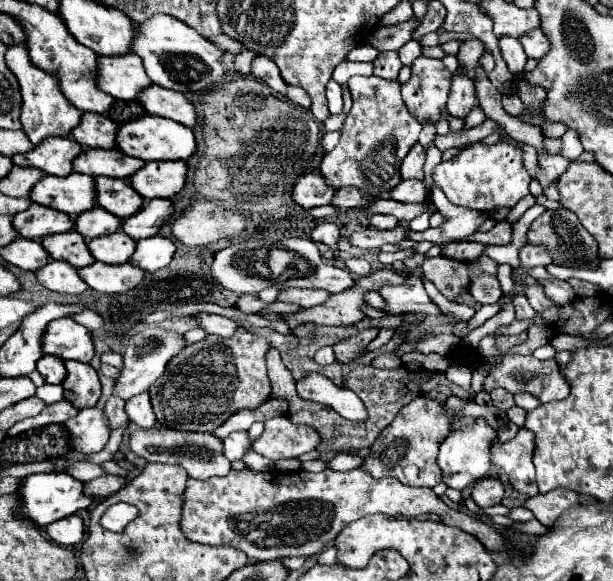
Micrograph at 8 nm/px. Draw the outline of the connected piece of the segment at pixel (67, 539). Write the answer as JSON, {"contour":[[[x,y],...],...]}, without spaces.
{"contour":[[[69,515],[65,519],[59,519],[59,521],[53,521],[45,527],[47,535],[59,543],[59,545],[65,545],[65,547],[71,547],[71,545],[77,545],[83,541],[83,519],[79,515]]]}

